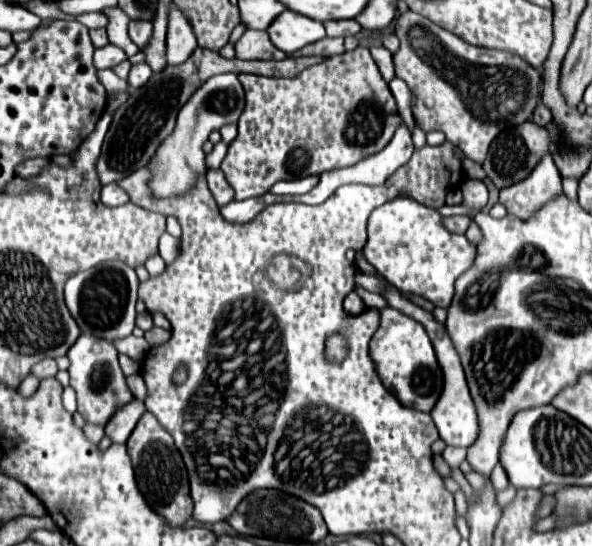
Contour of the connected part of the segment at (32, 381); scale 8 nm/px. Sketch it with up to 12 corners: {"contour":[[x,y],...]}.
{"contour":[[34,373],[20,383],[18,391],[24,397],[38,389],[36,375]]}

